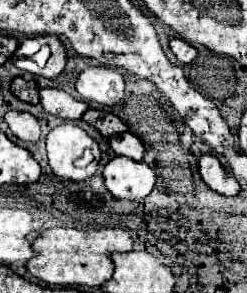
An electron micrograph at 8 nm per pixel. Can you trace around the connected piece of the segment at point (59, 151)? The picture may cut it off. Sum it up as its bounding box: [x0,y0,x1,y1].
[47,124,101,180]

